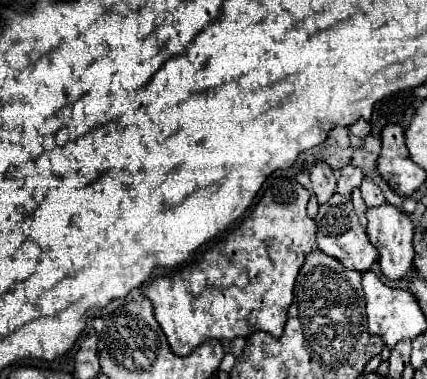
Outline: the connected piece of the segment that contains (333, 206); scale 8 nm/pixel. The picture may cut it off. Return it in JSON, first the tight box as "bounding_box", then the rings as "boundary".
{"bounding_box":[315,192,379,272],"boundary":[[[335,192],[327,204],[319,206],[319,212],[315,216],[315,224],[317,224],[319,250],[325,252],[327,256],[337,258],[345,268],[351,268],[357,272],[367,272],[379,260],[377,248],[369,242],[363,226],[357,220],[357,214],[353,210],[353,202],[343,198],[339,192]]]}

